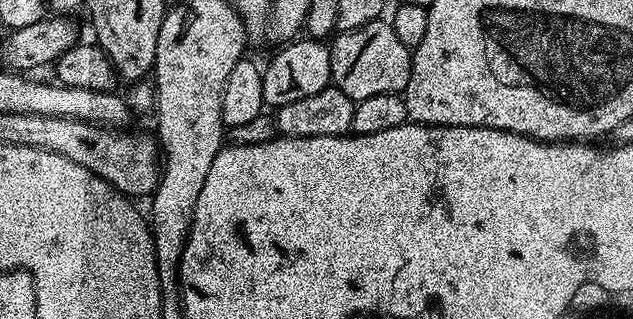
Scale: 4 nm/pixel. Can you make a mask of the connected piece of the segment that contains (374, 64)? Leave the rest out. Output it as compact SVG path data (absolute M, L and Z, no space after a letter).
M377 19L357 29L337 32L330 41L332 85L354 102L370 99L370 95L403 94L410 83L413 50L400 42L387 20Z

